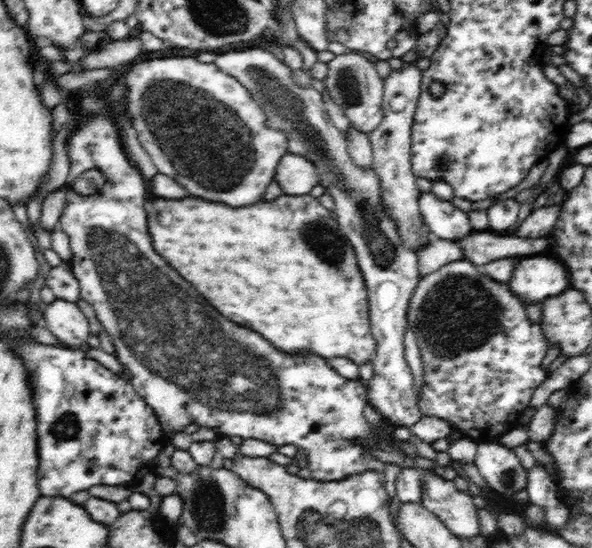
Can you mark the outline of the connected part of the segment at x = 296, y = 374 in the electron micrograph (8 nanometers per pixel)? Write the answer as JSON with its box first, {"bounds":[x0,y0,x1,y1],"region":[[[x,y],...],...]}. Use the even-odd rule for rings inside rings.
{"bounds":[57,85,389,482],"region":[[[93,85],[81,88],[68,97],[74,113],[79,114],[79,125],[75,126],[67,140],[70,172],[63,188],[72,188],[70,184],[74,183],[76,174],[86,170],[100,170],[106,184],[98,194],[92,196],[66,190],[66,206],[57,227],[70,238],[73,252],[70,265],[78,279],[81,298],[94,307],[97,319],[111,336],[115,357],[127,374],[127,381],[154,409],[167,440],[178,432],[184,432],[186,426],[199,424],[228,437],[256,438],[276,447],[293,445],[304,449],[311,478],[322,482],[339,481],[362,471],[376,471],[384,476],[386,464],[366,455],[371,450],[384,451],[389,442],[363,415],[364,406],[368,403],[368,388],[362,380],[342,377],[328,365],[324,357],[312,352],[308,352],[306,358],[304,354],[288,356],[282,350],[276,350],[260,334],[244,330],[242,326],[226,320],[154,252],[148,236],[148,218],[144,212],[144,194],[148,194],[146,182],[142,180],[144,176],[130,164],[122,148],[119,125],[107,94],[108,91]],[[359,438],[375,440],[377,446],[364,447],[361,442],[355,442]]]}

